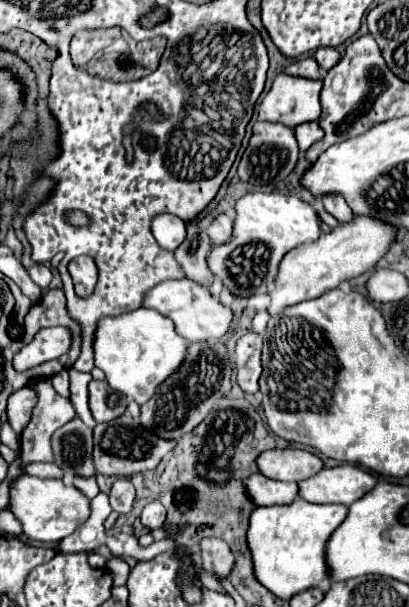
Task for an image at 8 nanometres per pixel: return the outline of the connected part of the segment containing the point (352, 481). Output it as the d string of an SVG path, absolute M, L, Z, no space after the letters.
M341 464L335 468L323 468L319 474L299 482L299 496L313 504L351 506L375 484L377 480L367 470L353 464Z

